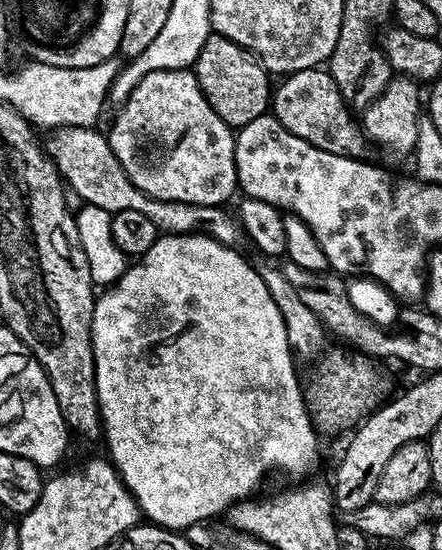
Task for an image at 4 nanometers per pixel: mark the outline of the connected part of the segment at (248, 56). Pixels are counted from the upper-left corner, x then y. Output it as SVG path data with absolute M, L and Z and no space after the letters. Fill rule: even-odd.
M210 34L202 46L194 65L196 81L214 114L222 118L229 128L244 128L254 118L265 115L270 108L269 73L264 71L263 64L257 57L242 46L230 42L230 38Z

